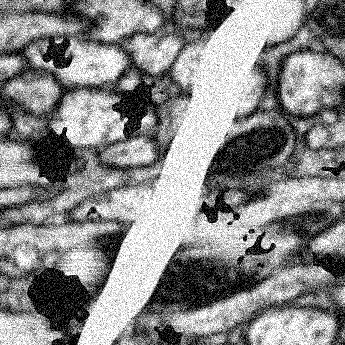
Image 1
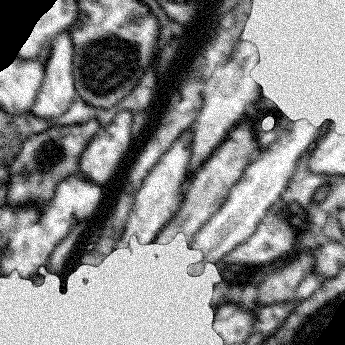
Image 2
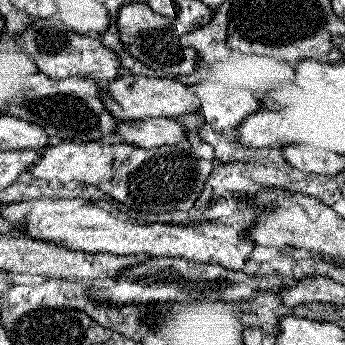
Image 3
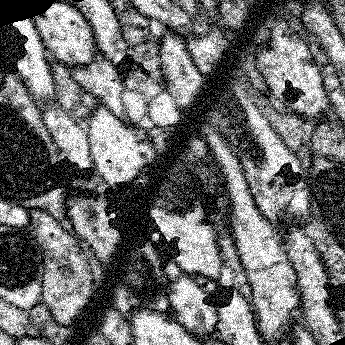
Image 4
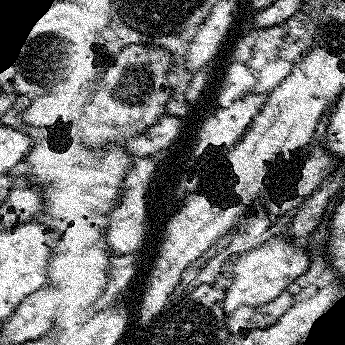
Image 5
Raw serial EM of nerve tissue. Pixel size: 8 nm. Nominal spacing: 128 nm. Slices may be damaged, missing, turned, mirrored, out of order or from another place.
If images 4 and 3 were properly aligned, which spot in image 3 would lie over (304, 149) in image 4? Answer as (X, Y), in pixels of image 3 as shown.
(114, 316)

